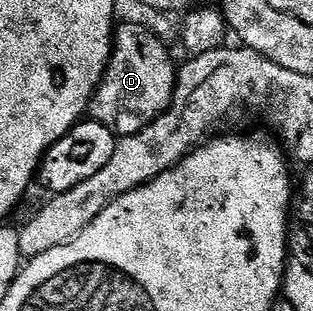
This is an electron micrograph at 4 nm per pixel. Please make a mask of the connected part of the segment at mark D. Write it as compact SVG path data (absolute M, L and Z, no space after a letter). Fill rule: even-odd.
M122 23L115 28L112 55L104 69L104 79L87 109L91 122L106 125L117 137L138 133L167 111L172 103L178 70L177 60L172 60L167 45L150 28L140 23Z

